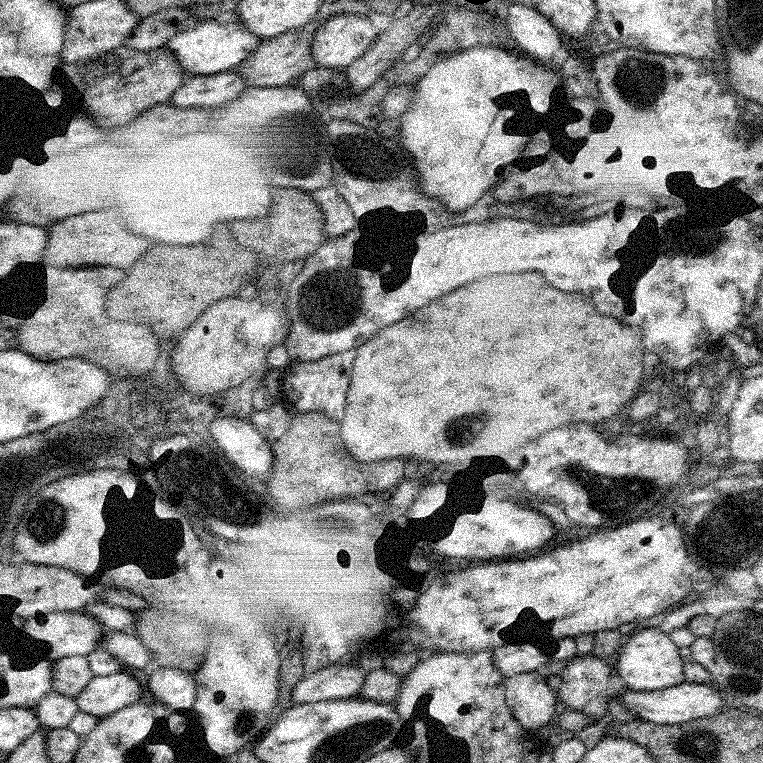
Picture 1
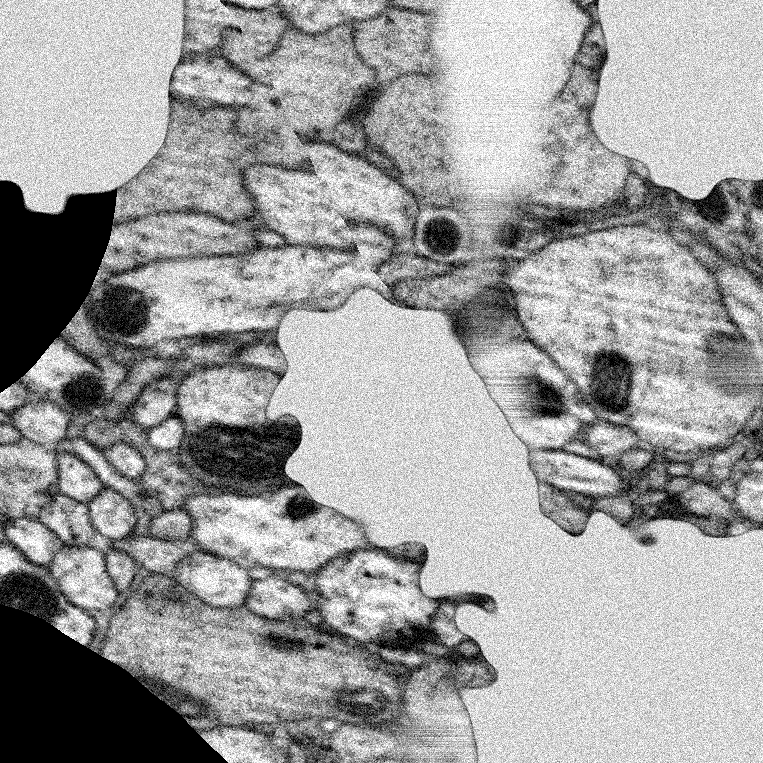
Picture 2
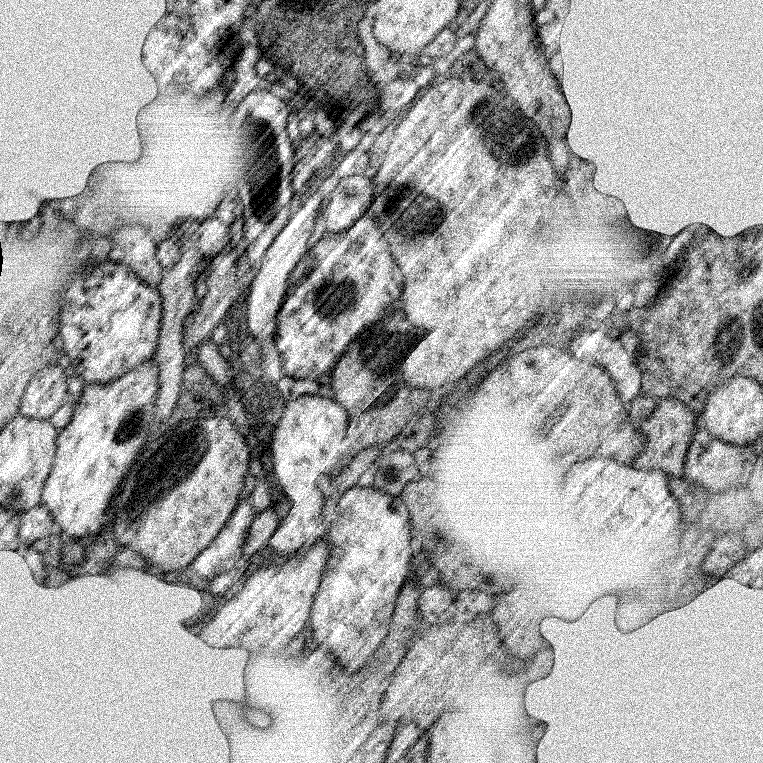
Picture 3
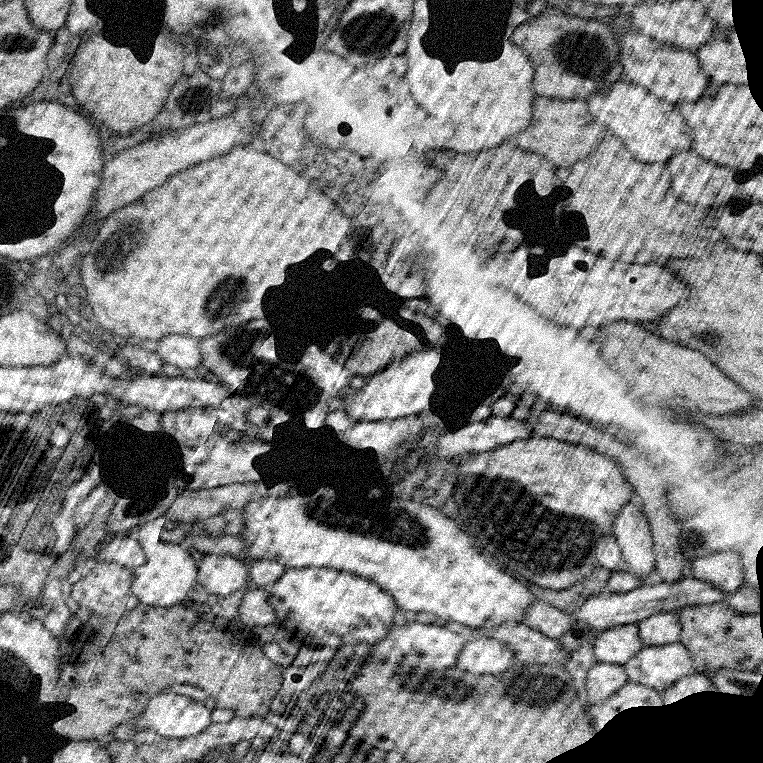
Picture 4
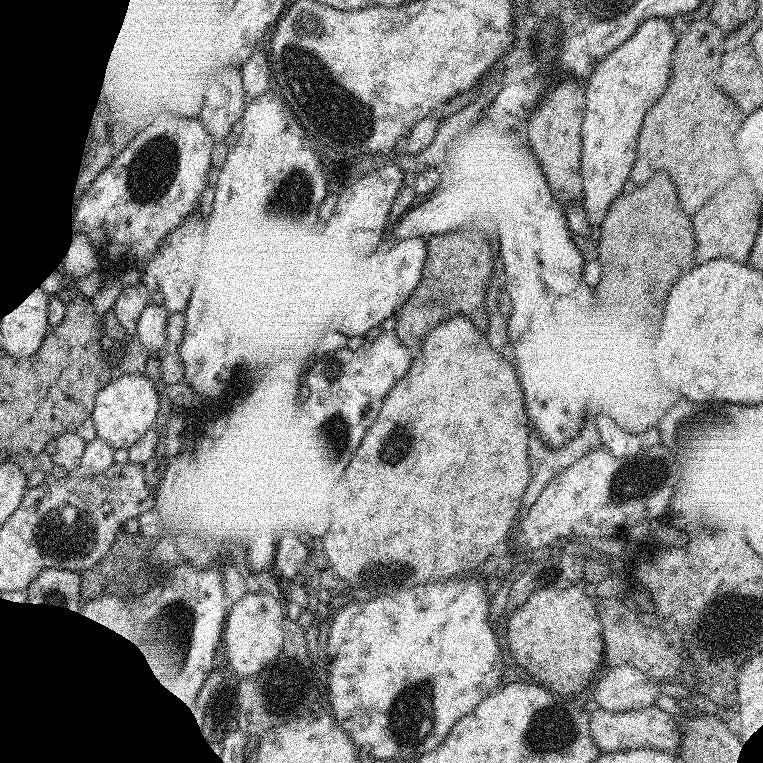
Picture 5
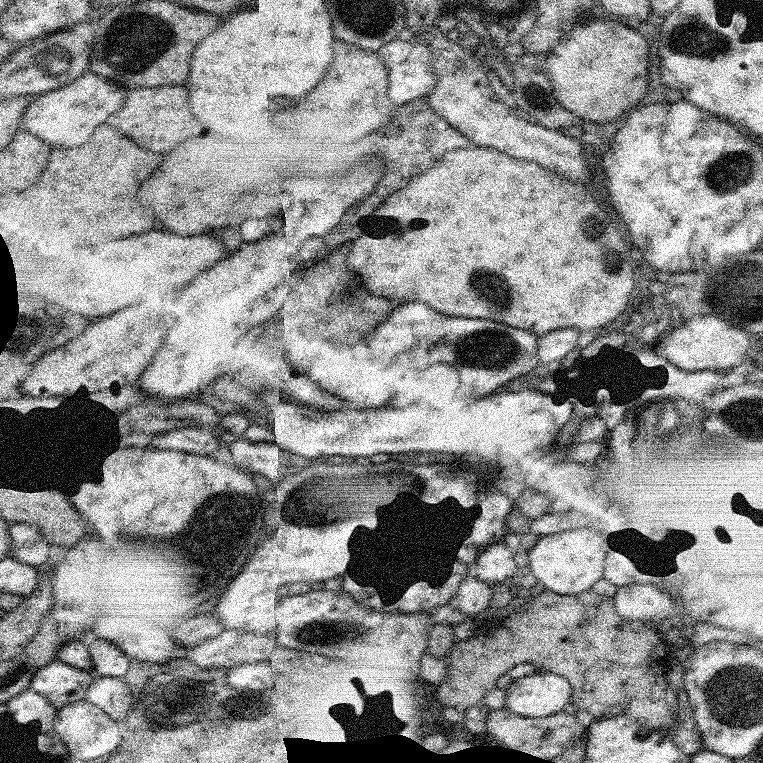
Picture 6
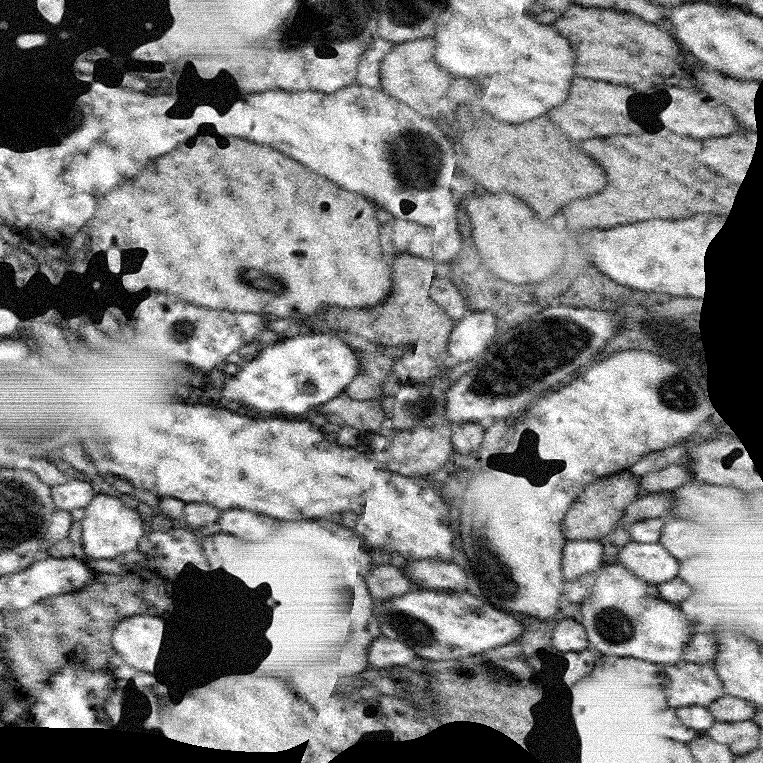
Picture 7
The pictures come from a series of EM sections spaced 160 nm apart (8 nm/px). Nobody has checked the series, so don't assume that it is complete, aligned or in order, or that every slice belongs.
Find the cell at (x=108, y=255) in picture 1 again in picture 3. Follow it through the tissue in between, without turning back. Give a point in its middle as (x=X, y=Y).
(x=527, y=619)

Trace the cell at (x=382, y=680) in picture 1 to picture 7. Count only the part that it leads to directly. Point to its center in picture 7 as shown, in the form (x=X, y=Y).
(x=385, y=583)

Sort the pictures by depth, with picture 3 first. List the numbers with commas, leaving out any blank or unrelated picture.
3, 2, 4, 6, 5, 7, 1

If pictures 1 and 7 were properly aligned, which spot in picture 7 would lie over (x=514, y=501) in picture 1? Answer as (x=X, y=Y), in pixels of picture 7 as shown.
(x=229, y=362)

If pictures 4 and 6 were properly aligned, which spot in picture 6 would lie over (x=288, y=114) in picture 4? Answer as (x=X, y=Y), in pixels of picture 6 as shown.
(x=440, y=112)

